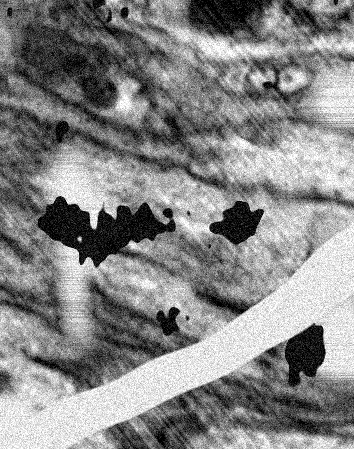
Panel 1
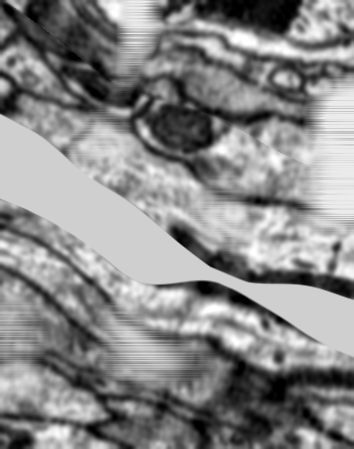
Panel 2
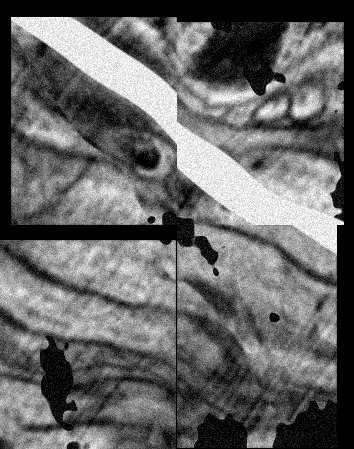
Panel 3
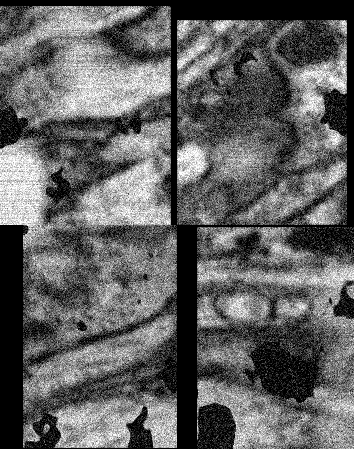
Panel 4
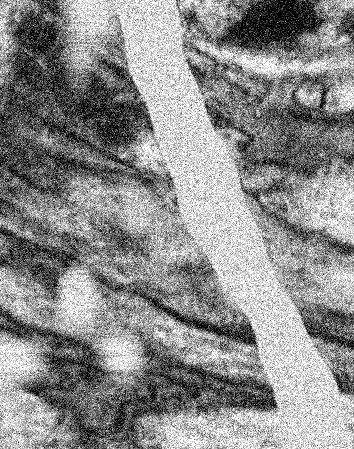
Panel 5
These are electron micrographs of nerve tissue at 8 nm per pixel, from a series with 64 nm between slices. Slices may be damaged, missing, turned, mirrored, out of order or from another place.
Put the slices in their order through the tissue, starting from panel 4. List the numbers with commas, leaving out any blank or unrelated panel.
4, 5, 1, 3, 2

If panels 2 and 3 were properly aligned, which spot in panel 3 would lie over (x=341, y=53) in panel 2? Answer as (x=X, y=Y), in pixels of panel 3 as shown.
(x=326, y=62)

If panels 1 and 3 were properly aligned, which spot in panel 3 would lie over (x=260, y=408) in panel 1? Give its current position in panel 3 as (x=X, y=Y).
(x=224, y=409)

